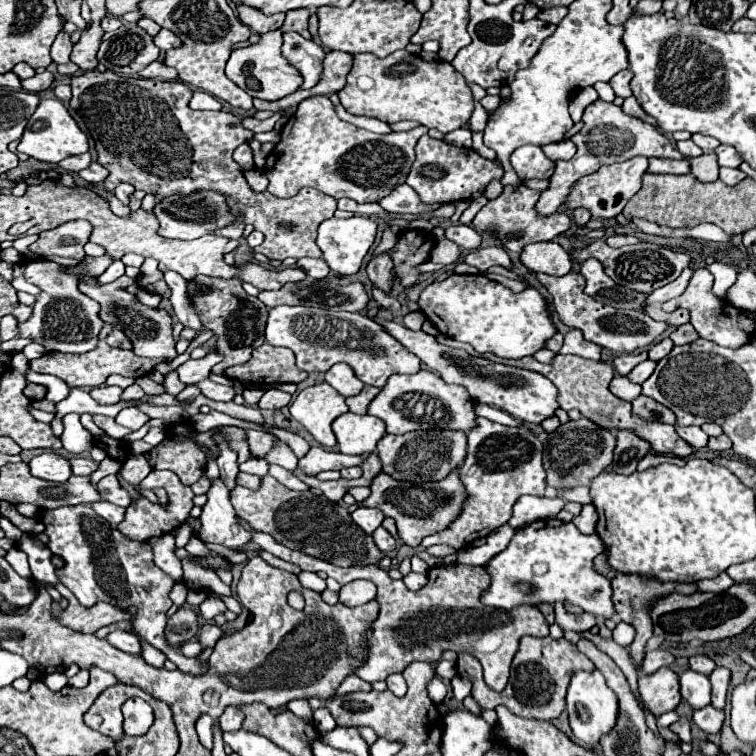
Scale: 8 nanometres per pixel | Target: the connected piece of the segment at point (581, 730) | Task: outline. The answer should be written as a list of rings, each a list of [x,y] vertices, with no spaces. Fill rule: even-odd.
[[[594,669],[592,673],[588,673],[588,671],[574,673],[570,687],[567,689],[565,701],[565,710],[570,717],[572,733],[588,749],[594,749],[596,745],[600,745],[602,735],[608,735],[614,729],[614,723],[618,719],[618,699],[614,695],[614,691],[606,685],[606,679],[602,677],[600,671]]]

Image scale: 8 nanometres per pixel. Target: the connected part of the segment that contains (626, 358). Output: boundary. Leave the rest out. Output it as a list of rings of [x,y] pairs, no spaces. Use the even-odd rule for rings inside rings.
[[[646,351],[636,353],[636,355],[620,355],[620,357],[614,359],[614,371],[618,375],[628,375],[644,359],[646,359]]]

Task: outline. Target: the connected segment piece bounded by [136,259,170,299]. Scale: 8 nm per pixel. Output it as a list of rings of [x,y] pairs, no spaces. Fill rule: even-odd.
[[[146,259],[140,265],[140,275],[136,277],[136,283],[144,291],[160,295],[160,299],[170,299],[170,289],[168,289],[168,285],[162,283],[162,277],[158,277],[158,275],[162,275],[162,273],[156,269],[156,261],[154,259]]]

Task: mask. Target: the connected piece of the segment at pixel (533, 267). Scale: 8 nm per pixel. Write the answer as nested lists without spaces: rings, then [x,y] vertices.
[[[540,241],[540,243],[528,245],[522,251],[520,259],[534,273],[562,277],[572,269],[570,255],[558,243],[552,243],[552,241]]]

